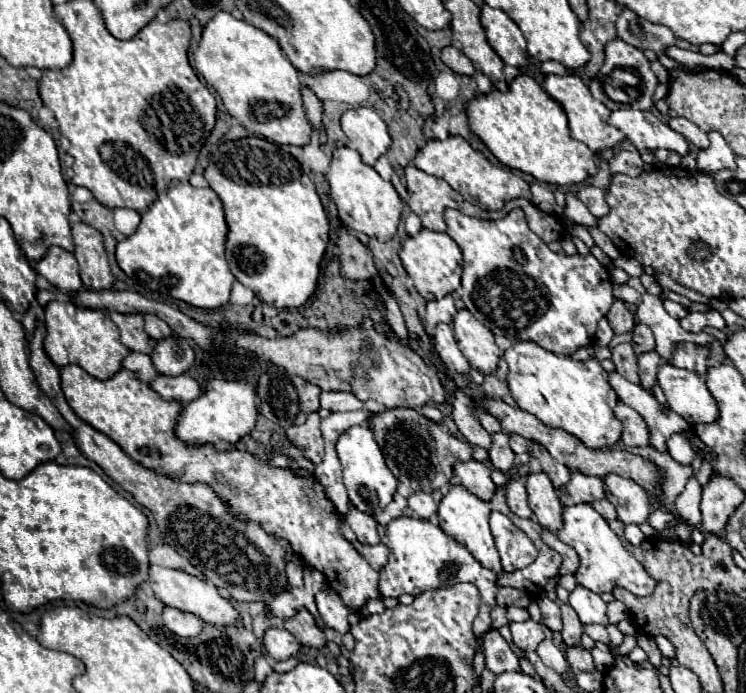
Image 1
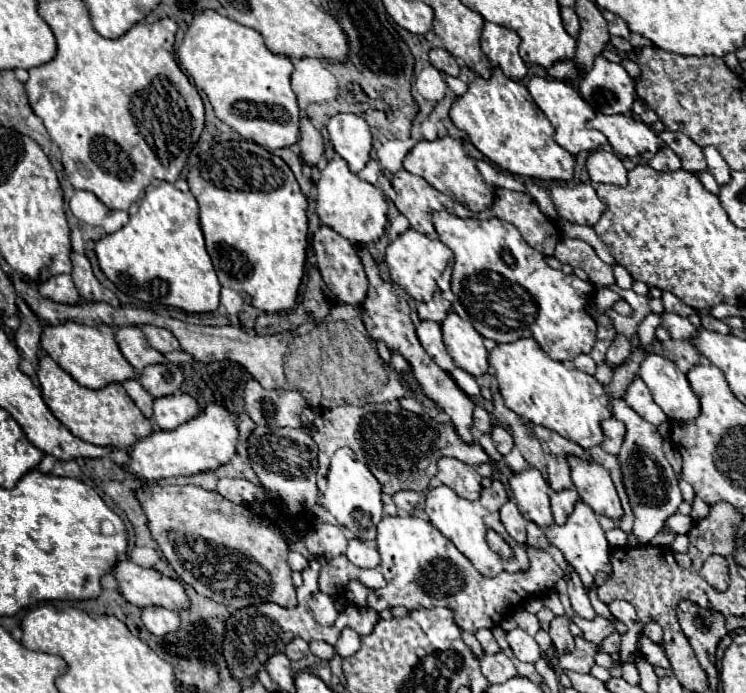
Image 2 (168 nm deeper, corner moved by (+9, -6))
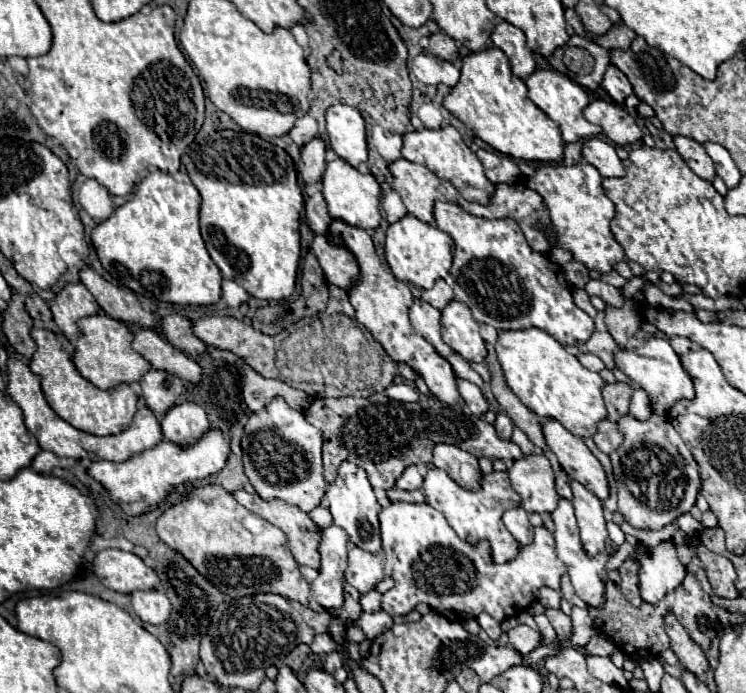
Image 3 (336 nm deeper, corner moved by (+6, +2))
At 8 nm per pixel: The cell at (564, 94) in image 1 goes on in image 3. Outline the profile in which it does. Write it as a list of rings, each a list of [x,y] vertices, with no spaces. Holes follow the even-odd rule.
[[[536,70],[532,76],[526,78],[526,88],[528,88],[530,100],[558,124],[564,142],[578,142],[578,140],[594,138],[602,132],[600,126],[590,124],[582,116],[582,110],[588,106],[588,94],[580,84],[572,82],[568,76],[564,76],[556,70]]]

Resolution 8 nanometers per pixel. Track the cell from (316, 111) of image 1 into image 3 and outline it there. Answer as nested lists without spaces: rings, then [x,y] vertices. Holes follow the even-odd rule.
[[[320,138],[310,140],[306,146],[302,146],[302,170],[300,176],[304,180],[304,184],[316,184],[320,182],[324,168],[326,168],[326,160],[324,160],[324,142]]]

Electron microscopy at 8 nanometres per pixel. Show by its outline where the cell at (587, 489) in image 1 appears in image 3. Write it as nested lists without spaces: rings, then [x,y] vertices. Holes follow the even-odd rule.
[[[560,500],[558,508],[552,514],[552,520],[556,524],[554,530],[554,540],[556,540],[556,554],[558,558],[566,564],[568,568],[568,576],[572,580],[572,586],[576,590],[576,594],[590,606],[600,606],[604,602],[604,566],[608,562],[608,554],[596,554],[596,556],[588,556],[586,550],[582,548],[580,536],[578,536],[578,526],[576,526],[576,518],[574,518],[574,508],[570,500]]]

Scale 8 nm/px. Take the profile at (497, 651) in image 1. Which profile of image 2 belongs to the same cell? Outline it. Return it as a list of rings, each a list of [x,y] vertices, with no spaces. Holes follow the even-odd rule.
[[[481,628],[481,630],[477,630],[477,632],[475,632],[475,636],[477,636],[477,640],[481,642],[481,646],[483,646],[483,652],[485,652],[485,654],[497,654],[497,652],[501,652],[501,648],[499,648],[499,644],[495,642],[495,638],[493,638],[491,630]]]

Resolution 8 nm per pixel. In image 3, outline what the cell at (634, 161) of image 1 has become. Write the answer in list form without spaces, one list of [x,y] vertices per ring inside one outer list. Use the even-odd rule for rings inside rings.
[[[588,138],[584,140],[582,158],[592,164],[604,178],[620,178],[626,174],[616,150],[612,144],[600,138]]]

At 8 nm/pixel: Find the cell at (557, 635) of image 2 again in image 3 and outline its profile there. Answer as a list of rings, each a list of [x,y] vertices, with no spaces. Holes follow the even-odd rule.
[[[548,608],[548,610],[546,610],[546,616],[548,616],[550,624],[554,626],[558,638],[564,638],[564,640],[566,640],[566,638],[572,634],[572,620],[570,620],[570,616],[566,616],[560,608],[558,608],[558,610]]]

